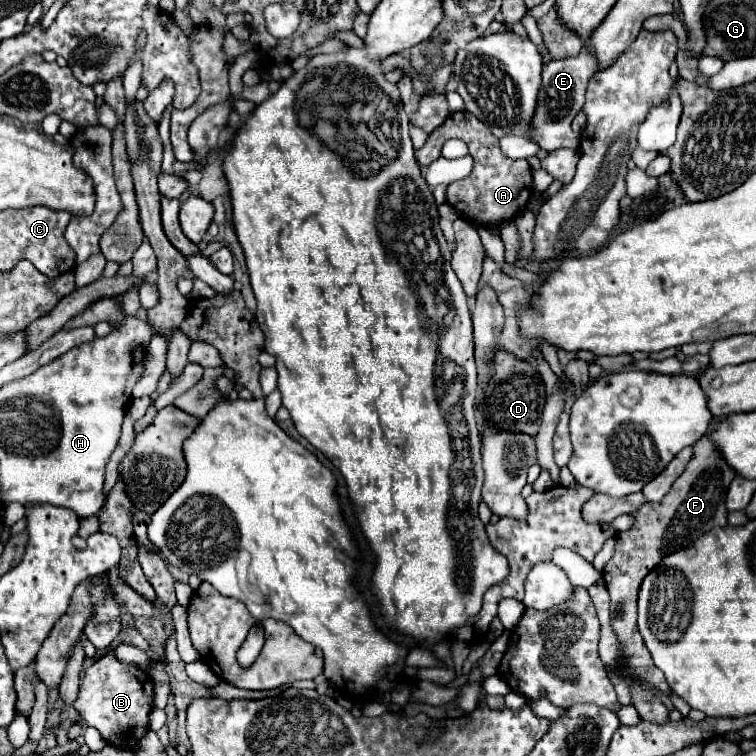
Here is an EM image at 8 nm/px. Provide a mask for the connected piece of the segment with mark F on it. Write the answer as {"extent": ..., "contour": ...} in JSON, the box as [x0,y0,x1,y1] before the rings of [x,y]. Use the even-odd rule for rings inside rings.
{"extent":[603,432,735,706],"contour":[[[709,432],[693,444],[693,456],[685,466],[683,474],[673,482],[671,490],[665,494],[661,502],[643,504],[637,512],[633,512],[635,524],[617,534],[615,538],[615,554],[609,564],[603,568],[603,580],[611,594],[611,628],[621,644],[619,668],[611,670],[611,682],[617,690],[619,702],[627,706],[631,702],[631,686],[635,682],[651,684],[665,694],[669,694],[669,684],[657,666],[651,664],[649,650],[645,648],[641,634],[637,630],[637,594],[645,576],[669,554],[679,552],[691,542],[695,542],[705,532],[721,526],[727,526],[727,508],[725,508],[725,492],[733,480],[735,472],[721,460],[721,454],[715,446],[709,444]]]}

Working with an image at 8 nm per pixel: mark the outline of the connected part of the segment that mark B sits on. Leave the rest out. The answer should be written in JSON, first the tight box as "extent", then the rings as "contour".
{"extent":[75,650,153,750],"contour":[[[113,650],[93,660],[85,670],[75,710],[87,726],[99,730],[101,738],[117,748],[135,750],[149,730],[149,714],[153,710],[153,682],[145,670],[135,664],[121,662]]]}

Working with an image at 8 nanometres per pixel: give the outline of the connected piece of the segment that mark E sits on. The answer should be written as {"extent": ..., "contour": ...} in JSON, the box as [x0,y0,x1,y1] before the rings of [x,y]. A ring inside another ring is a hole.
{"extent":[537,40,599,152],"contour":[[[589,40],[583,44],[583,50],[575,58],[565,60],[551,60],[543,66],[543,86],[541,86],[541,102],[537,102],[537,132],[541,132],[541,140],[537,144],[547,152],[557,148],[579,148],[579,136],[571,130],[571,120],[583,108],[585,102],[585,88],[589,78],[597,72],[599,62],[597,56],[589,50]]]}

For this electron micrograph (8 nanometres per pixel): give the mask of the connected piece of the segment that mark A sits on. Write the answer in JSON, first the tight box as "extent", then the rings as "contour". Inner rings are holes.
{"extent":[415,112,535,228],"contour":[[[469,112],[451,114],[445,120],[443,126],[439,126],[433,134],[429,134],[425,146],[415,152],[417,160],[421,164],[431,164],[433,160],[437,160],[441,156],[443,144],[449,138],[459,138],[469,146],[469,154],[473,156],[475,166],[473,166],[473,172],[467,178],[447,186],[447,202],[457,210],[457,214],[465,222],[471,222],[471,224],[477,224],[477,226],[501,228],[503,224],[515,220],[525,210],[525,206],[529,204],[529,198],[535,192],[531,168],[529,168],[527,160],[507,158],[499,148],[497,136],[493,136],[489,132],[489,128],[485,128],[485,124],[481,124]]]}

